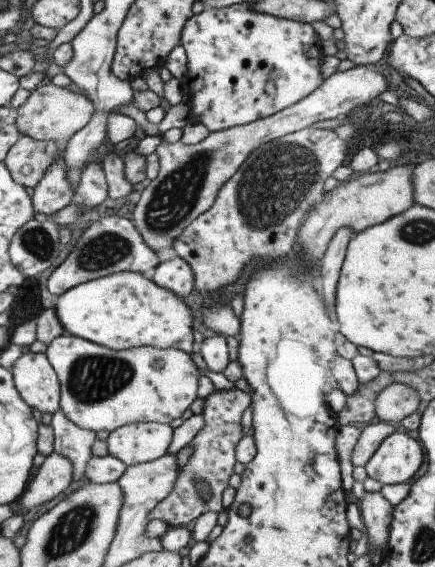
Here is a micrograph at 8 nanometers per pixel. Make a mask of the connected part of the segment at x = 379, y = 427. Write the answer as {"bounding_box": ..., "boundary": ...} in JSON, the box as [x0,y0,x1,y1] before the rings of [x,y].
{"bounding_box":[350,419,394,468],"boundary":[[[379,419],[364,425],[351,452],[350,465],[363,468],[381,441],[394,431],[393,426],[388,422],[381,422]]]}

